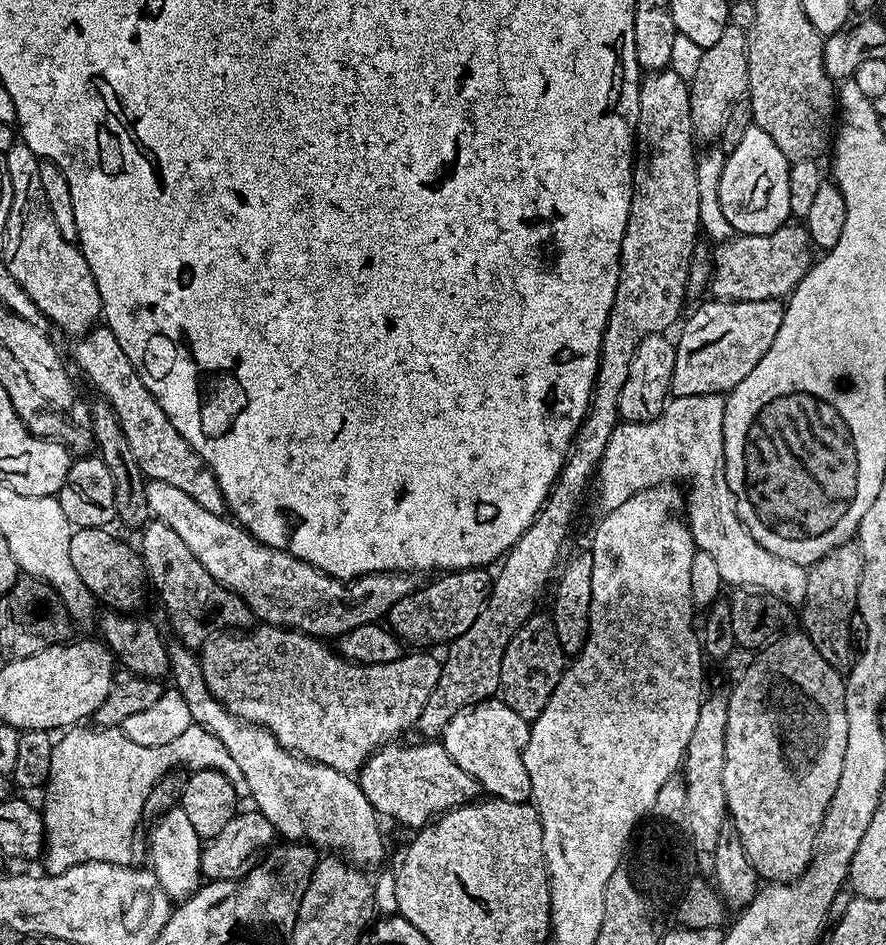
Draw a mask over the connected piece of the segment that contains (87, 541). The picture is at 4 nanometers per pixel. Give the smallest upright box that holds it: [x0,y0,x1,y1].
[70,528,146,614]

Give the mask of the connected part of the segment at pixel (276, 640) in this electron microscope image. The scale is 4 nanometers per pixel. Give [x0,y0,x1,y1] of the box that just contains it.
[199,624,441,774]

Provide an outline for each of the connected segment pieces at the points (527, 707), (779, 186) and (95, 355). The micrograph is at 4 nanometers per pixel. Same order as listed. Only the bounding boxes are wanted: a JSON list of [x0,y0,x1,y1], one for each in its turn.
[[499,614,566,722],[718,126,792,236],[71,326,226,516]]

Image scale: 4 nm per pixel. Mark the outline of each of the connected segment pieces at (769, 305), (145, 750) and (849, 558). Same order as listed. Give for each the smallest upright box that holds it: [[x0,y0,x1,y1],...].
[[672,299,784,397],[42,724,248,876],[802,542,863,640]]

